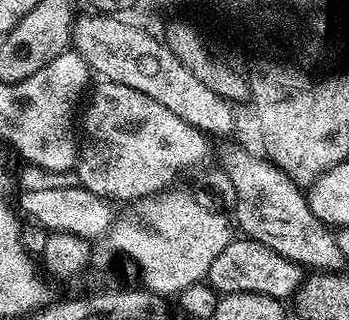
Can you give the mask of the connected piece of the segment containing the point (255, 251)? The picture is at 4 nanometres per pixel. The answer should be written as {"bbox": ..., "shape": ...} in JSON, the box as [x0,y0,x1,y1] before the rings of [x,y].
{"bbox":[207,239,306,302],"shape":[[[230,239],[223,254],[219,254],[219,258],[215,258],[215,262],[211,262],[207,282],[219,294],[250,292],[251,294],[267,294],[282,302],[288,301],[305,279],[306,269],[302,268],[300,264],[283,258],[283,254],[275,254],[275,250],[263,246],[257,240],[240,239]]]}

